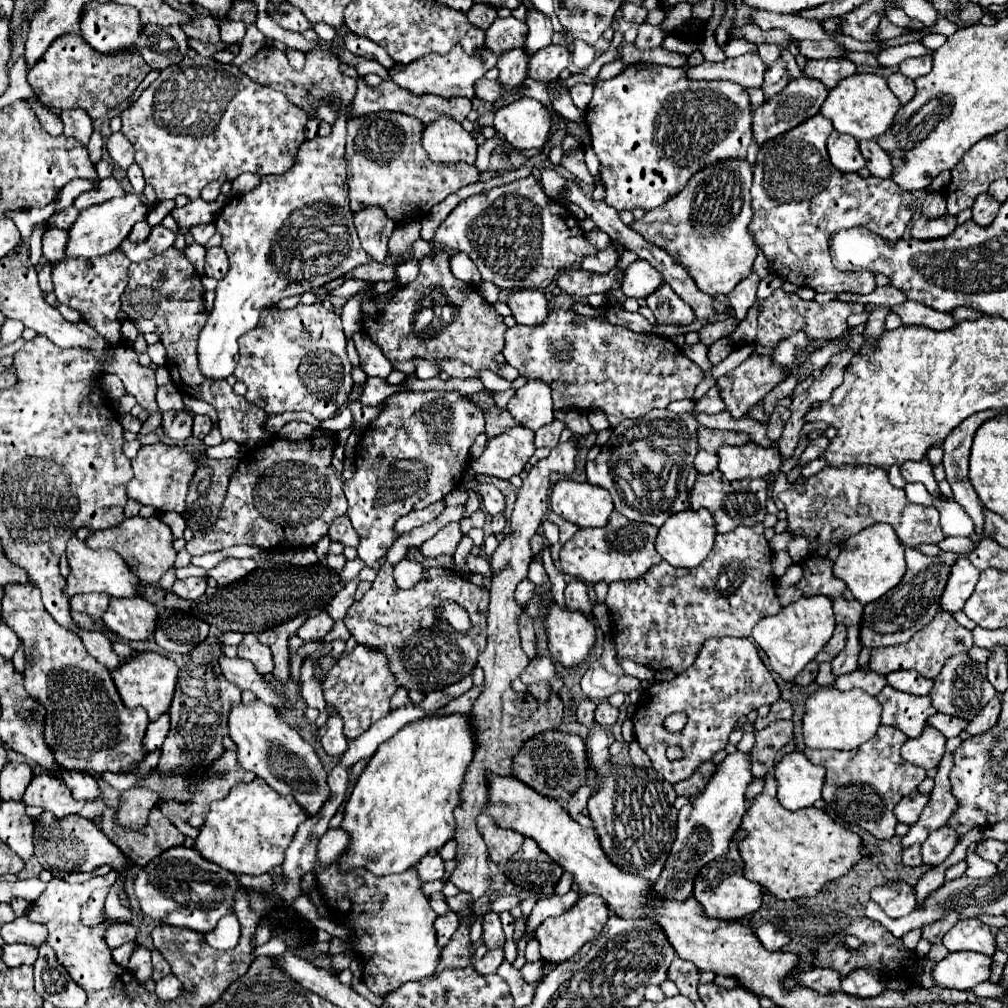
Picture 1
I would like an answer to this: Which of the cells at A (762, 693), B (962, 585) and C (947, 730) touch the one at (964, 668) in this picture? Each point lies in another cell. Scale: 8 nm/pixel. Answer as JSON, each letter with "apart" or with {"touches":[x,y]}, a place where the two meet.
{"A":"apart","B":"apart","C":{"touches":[953,716]}}

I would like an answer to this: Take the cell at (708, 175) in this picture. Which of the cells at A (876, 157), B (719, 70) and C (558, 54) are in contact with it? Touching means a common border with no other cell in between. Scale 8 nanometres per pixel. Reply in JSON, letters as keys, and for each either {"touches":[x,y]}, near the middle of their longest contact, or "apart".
{"A":"apart","B":"apart","C":"apart"}

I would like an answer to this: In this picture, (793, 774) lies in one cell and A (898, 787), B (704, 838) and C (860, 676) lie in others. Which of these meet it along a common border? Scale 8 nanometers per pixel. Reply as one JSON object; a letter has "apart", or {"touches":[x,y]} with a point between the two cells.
{"A":{"touches":[821,766]},"B":"apart","C":"apart"}

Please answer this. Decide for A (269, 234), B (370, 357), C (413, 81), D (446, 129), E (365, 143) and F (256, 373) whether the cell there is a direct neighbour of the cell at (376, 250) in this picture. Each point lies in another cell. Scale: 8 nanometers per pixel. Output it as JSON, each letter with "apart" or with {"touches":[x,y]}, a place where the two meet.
{"A":{"touches":[359,239]},"B":"apart","C":"apart","D":"apart","E":{"touches":[381,208]},"F":"apart"}

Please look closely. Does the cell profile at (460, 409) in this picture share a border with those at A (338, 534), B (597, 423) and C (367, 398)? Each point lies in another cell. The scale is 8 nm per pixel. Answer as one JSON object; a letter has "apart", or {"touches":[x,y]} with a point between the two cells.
{"A":{"touches":[353,529]},"B":"apart","C":{"touches":[391,395]}}

